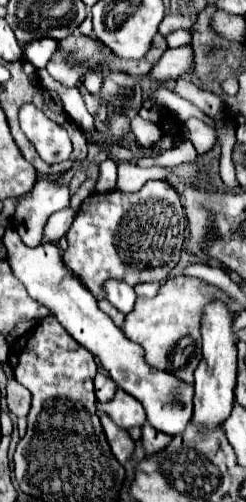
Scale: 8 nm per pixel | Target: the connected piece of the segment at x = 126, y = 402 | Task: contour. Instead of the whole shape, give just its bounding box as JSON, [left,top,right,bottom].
[95,390,146,428]

